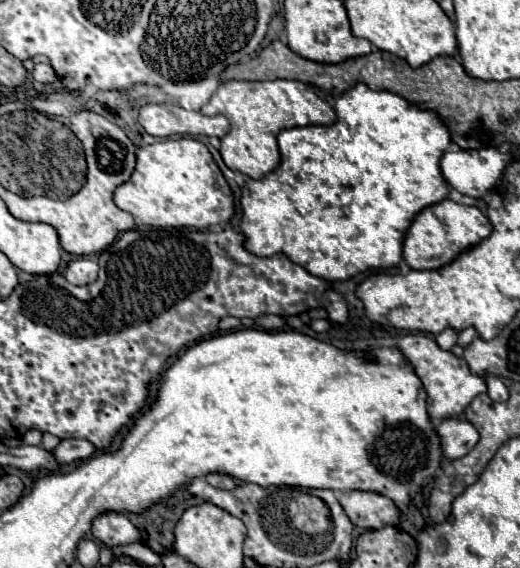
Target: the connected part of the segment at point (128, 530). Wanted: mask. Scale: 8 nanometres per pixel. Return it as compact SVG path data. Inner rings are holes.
M123 513L99 515L93 521L91 531L105 547L129 545L129 543L135 543L135 541L141 539L141 535L137 535L137 527Z

